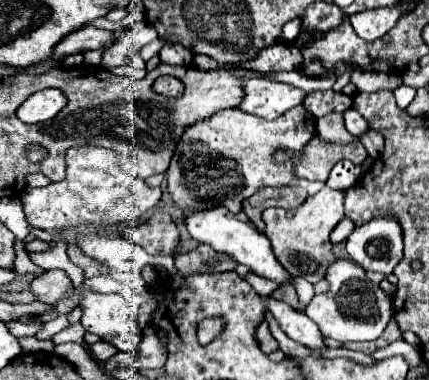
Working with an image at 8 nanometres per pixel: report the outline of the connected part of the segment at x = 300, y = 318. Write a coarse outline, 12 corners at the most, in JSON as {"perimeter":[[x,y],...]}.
{"perimeter":[[266,297],[280,329],[294,341],[320,349],[322,333],[304,313]]}

